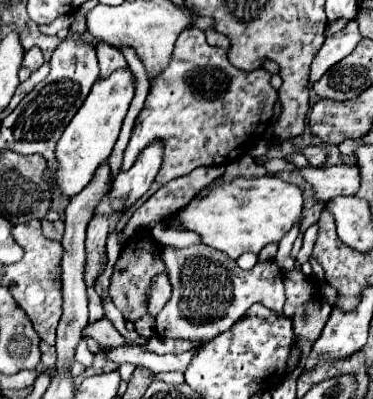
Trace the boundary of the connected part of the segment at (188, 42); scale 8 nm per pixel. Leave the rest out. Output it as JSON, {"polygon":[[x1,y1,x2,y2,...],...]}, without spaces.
{"polygon":[[191,27,179,35,169,67,153,81,145,107,139,113,121,171,127,171,147,143,161,139,165,145,163,165,157,183,183,177,197,167,229,165,243,157,265,137,273,117,277,91,271,87,271,73,263,67,241,71,229,63,225,49,211,47,205,31]]}

